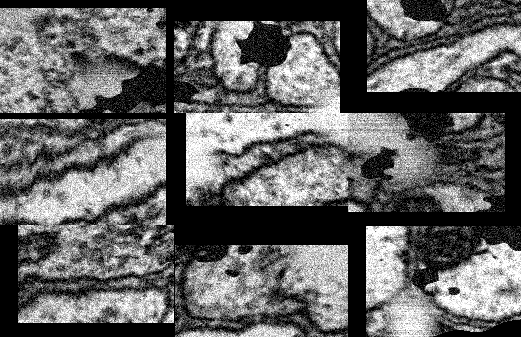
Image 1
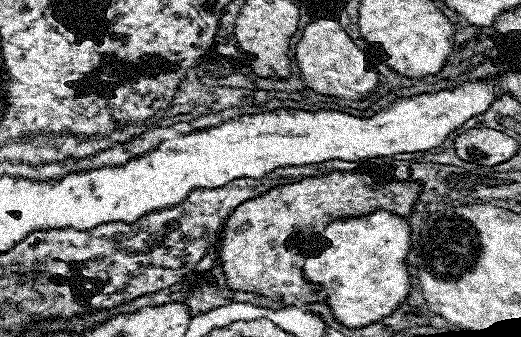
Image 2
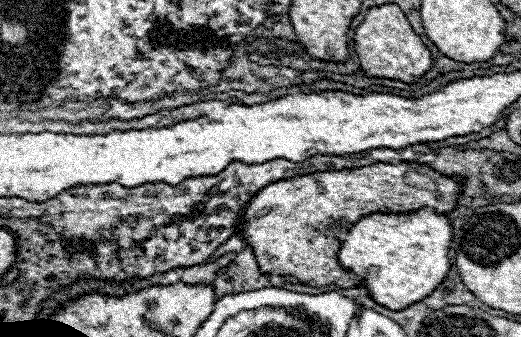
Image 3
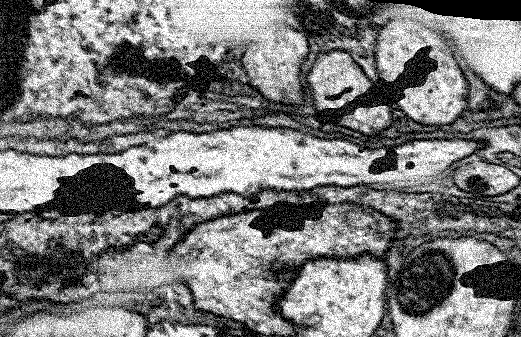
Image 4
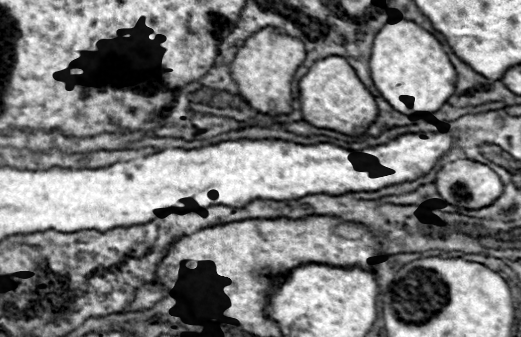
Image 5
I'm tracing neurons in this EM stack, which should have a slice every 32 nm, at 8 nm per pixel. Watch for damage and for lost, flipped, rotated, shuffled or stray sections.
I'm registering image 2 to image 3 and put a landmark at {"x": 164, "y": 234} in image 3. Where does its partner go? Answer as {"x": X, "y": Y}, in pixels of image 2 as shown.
{"x": 124, "y": 270}

